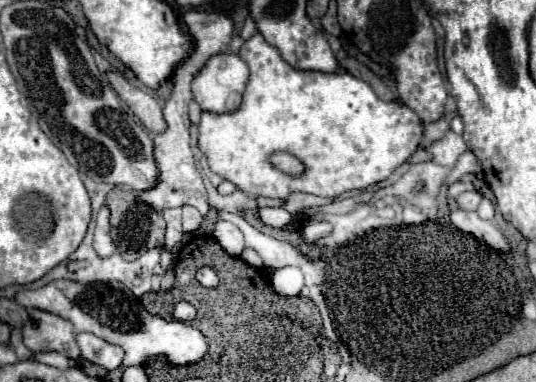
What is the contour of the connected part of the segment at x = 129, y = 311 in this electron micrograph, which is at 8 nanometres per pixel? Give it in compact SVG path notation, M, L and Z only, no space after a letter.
M58 279L42 289L24 289L16 293L16 301L26 309L42 309L56 313L74 323L74 333L94 333L108 343L120 345L126 355L122 365L142 365L152 355L166 355L172 365L188 365L204 357L206 339L204 335L188 323L166 321L162 317L150 315L138 297L132 295L122 283L76 283L68 279Z

